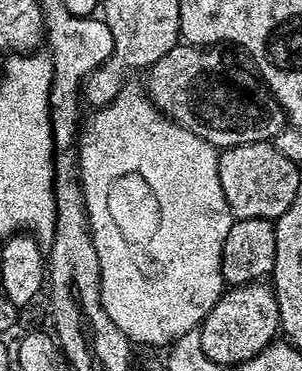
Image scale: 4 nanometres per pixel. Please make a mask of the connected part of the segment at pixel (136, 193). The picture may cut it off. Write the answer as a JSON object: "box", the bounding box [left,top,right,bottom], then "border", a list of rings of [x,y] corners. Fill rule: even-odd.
{"box":[77,86,233,349],"border":[[[123,86],[119,95],[110,104],[92,110],[91,113],[91,124],[88,127],[86,124],[82,128],[77,140],[77,150],[79,153],[79,178],[83,181],[83,195],[87,199],[87,214],[91,220],[91,236],[101,265],[103,308],[105,313],[109,313],[109,321],[113,321],[113,325],[117,325],[117,329],[121,329],[121,333],[125,333],[128,339],[136,344],[152,343],[153,346],[163,349],[183,334],[198,328],[209,313],[209,309],[213,309],[213,305],[217,305],[217,301],[225,290],[221,273],[221,257],[223,256],[225,237],[229,237],[233,216],[225,201],[225,193],[221,193],[221,181],[217,173],[219,151],[201,137],[197,137],[197,133],[189,133],[189,129],[185,129],[167,118],[151,102],[151,96],[142,86]]]}

